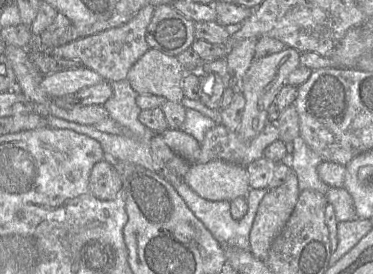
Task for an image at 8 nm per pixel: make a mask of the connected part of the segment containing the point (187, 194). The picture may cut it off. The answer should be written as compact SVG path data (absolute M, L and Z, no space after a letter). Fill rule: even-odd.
M164 174L162 177L175 188L178 194L185 201L188 208L204 224L204 226L223 247L235 247L241 250L250 251L250 231L259 204L268 192L268 188L250 189L245 197L248 204L248 211L242 219L235 220L231 215L230 201L206 200L195 193L183 180L179 179L177 176L173 174Z

